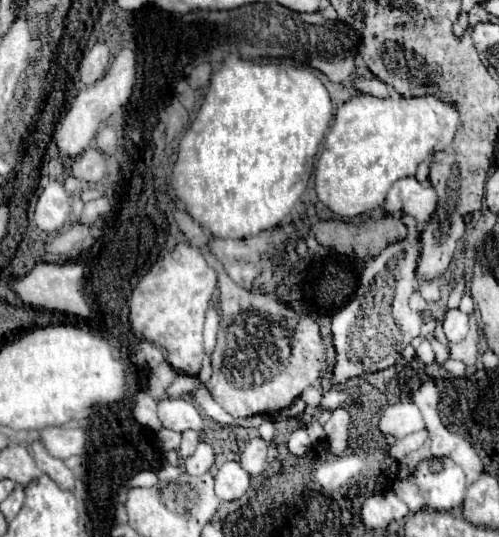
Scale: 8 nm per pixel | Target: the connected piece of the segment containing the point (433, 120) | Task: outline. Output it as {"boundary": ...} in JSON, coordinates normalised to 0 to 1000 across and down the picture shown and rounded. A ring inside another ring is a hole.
{"boundary":[[[713,177],[693,188],[669,218],[669,233],[661,236],[653,263],[645,270],[645,285],[633,304],[633,363],[637,371],[677,404],[709,408],[741,389],[766,385],[778,352],[790,337],[806,330],[830,330],[838,304],[862,296],[874,281],[894,277],[918,236],[918,207],[910,196],[894,196],[870,181],[830,181],[810,184],[802,177],[786,177],[778,184],[754,184],[745,177]]]}

